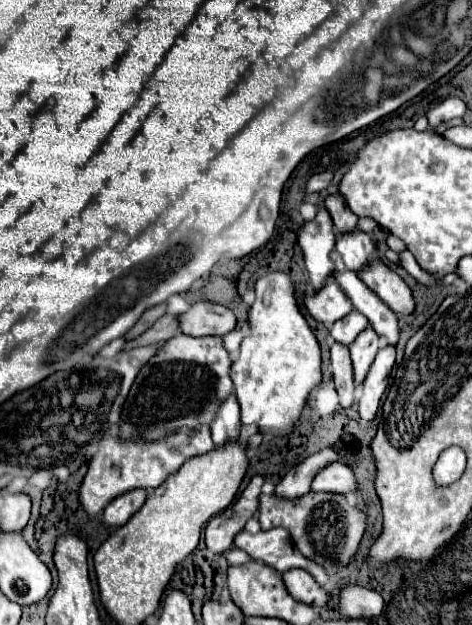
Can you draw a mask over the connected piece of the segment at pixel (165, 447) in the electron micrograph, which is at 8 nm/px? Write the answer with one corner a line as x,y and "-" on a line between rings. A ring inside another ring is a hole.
200,428
196,436
188,436
186,432
176,432
172,440
160,440
160,444
120,444
118,438
100,440
100,450
92,456
88,472
78,490
80,506
88,516
98,516
114,498
138,488
154,490
162,486
168,476
176,474
186,460
208,454
214,448
216,446
212,444
208,428

